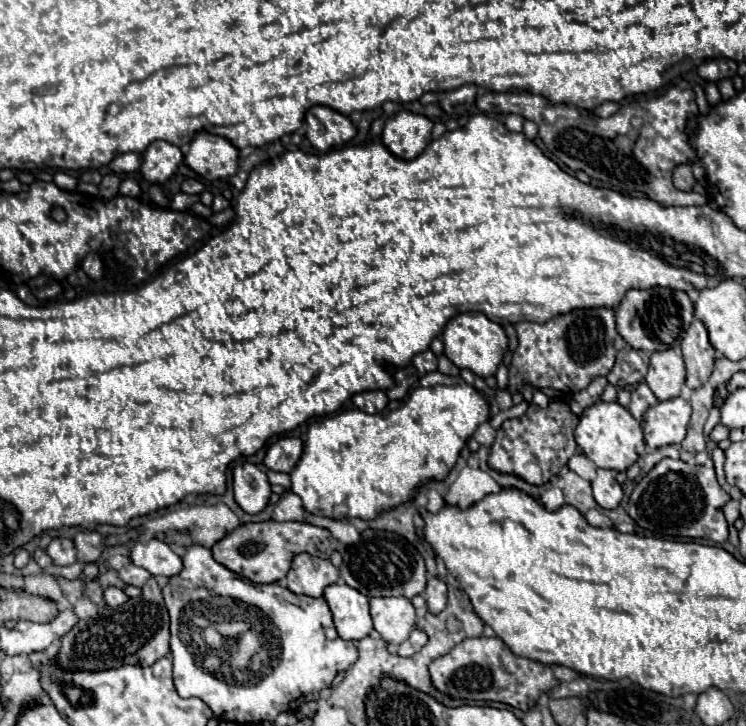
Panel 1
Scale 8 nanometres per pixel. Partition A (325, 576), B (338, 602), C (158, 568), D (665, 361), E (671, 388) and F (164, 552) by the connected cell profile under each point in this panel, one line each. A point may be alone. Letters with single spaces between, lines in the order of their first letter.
A
B
C F
D E

